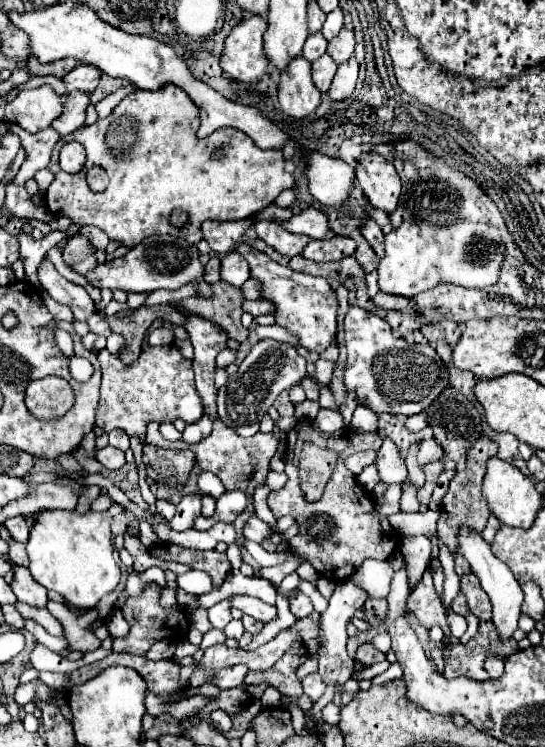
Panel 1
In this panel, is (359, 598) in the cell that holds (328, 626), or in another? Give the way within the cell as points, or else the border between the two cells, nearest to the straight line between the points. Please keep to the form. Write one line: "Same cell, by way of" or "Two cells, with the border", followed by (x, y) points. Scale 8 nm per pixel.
Same cell, by way of (342, 597)

